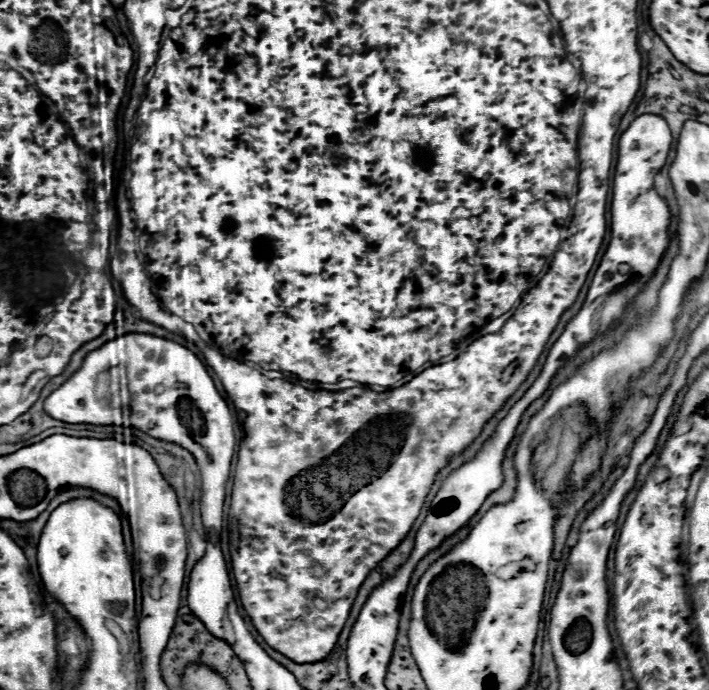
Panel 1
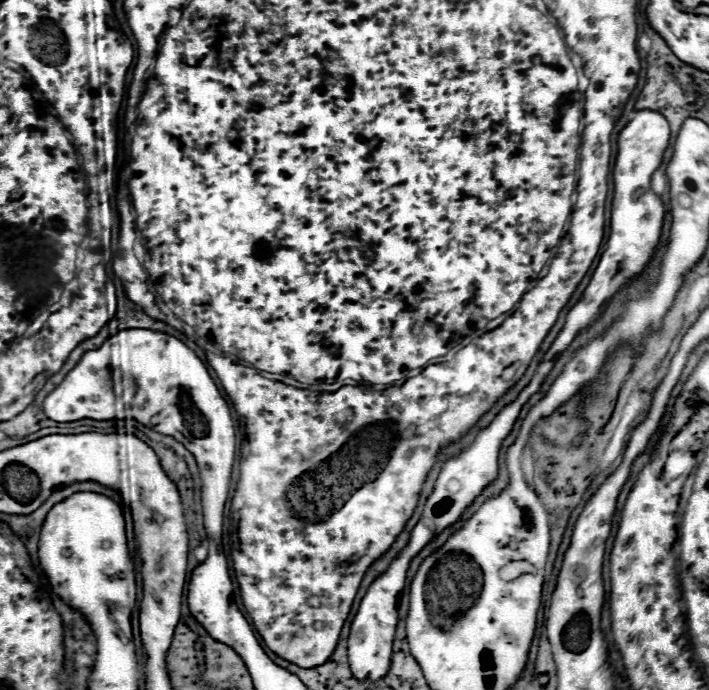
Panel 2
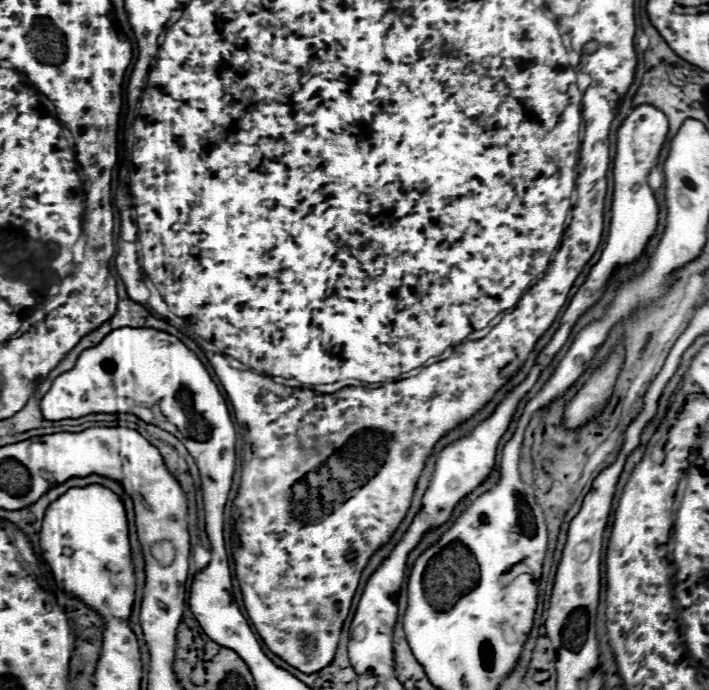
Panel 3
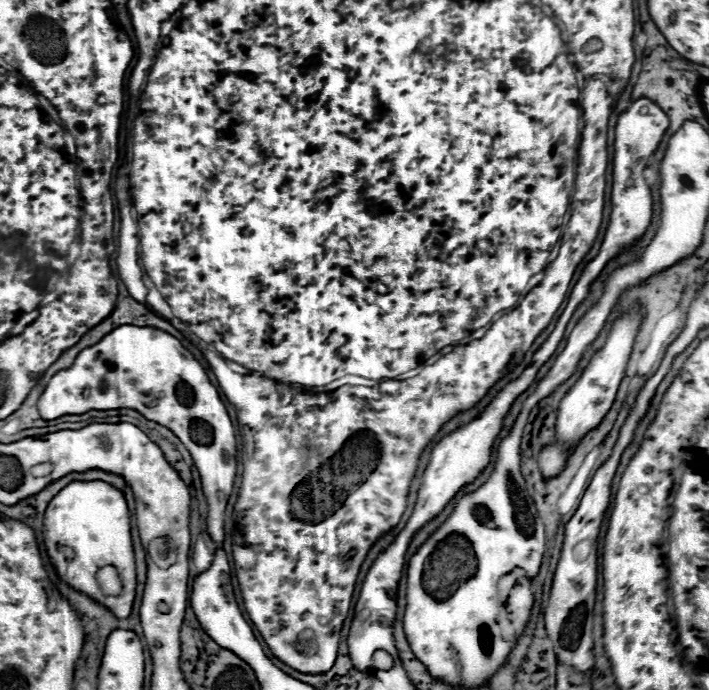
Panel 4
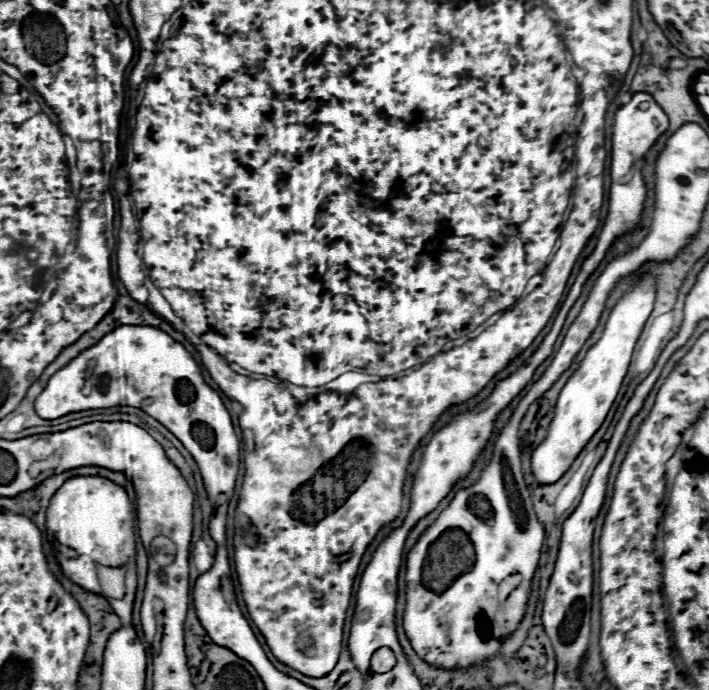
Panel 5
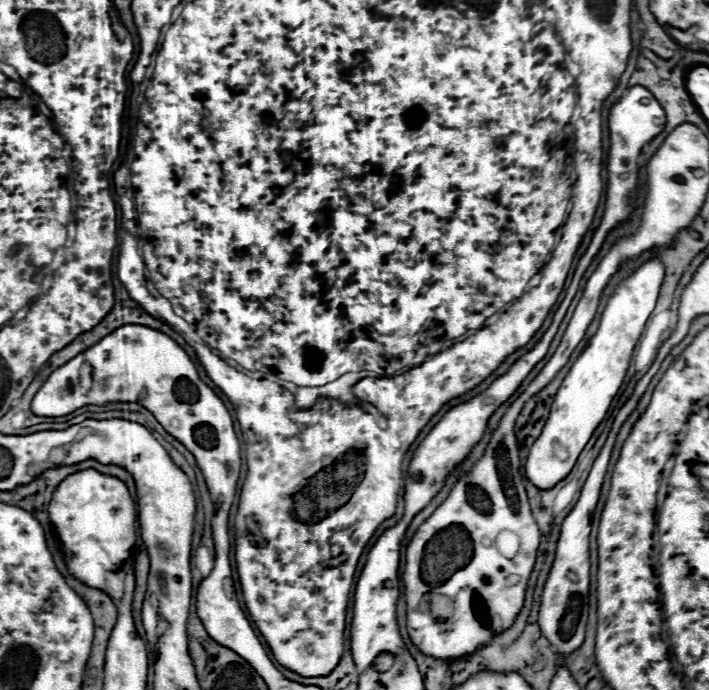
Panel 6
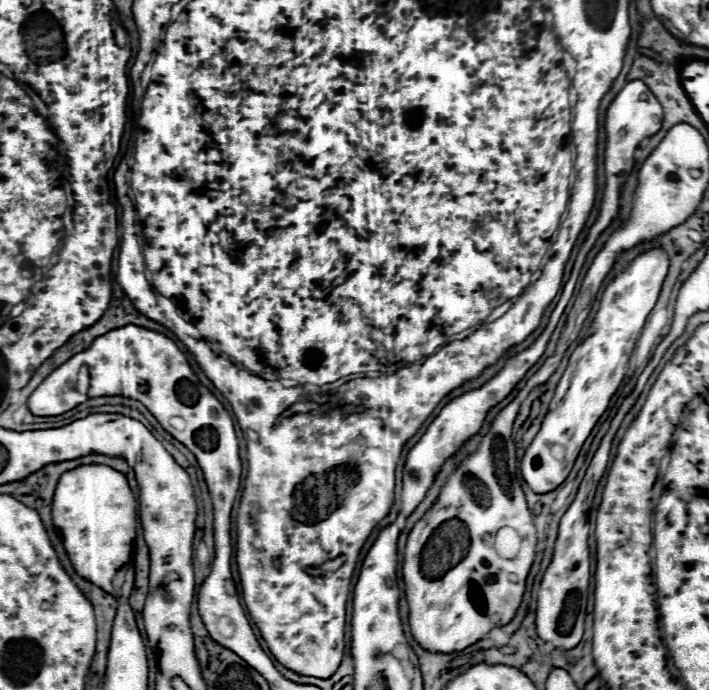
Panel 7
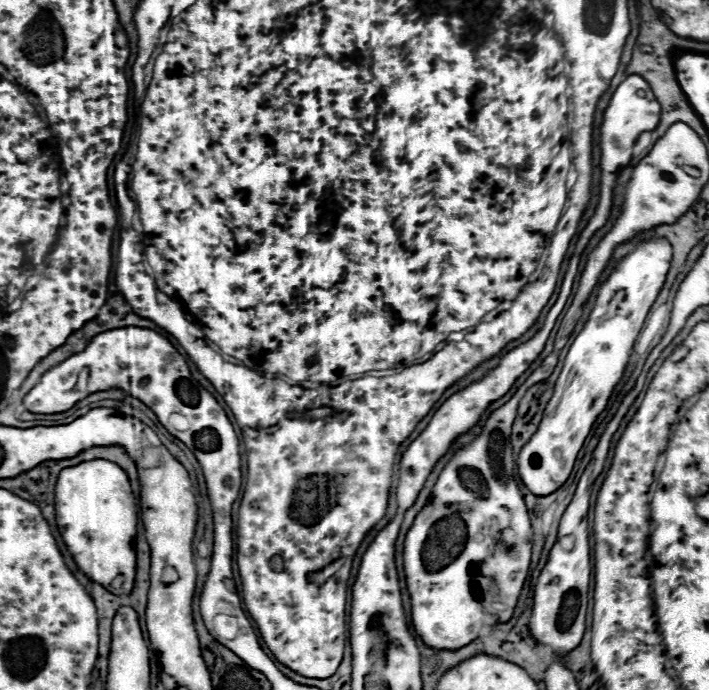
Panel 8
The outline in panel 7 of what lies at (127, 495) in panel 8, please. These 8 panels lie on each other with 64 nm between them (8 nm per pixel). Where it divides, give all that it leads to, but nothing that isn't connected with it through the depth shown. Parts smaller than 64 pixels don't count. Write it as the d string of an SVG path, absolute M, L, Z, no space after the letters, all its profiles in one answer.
M86 464L62 474L52 502L52 520L62 532L64 548L76 572L115 597L124 594L122 602L128 600L134 586L137 506L126 476L104 464Z

